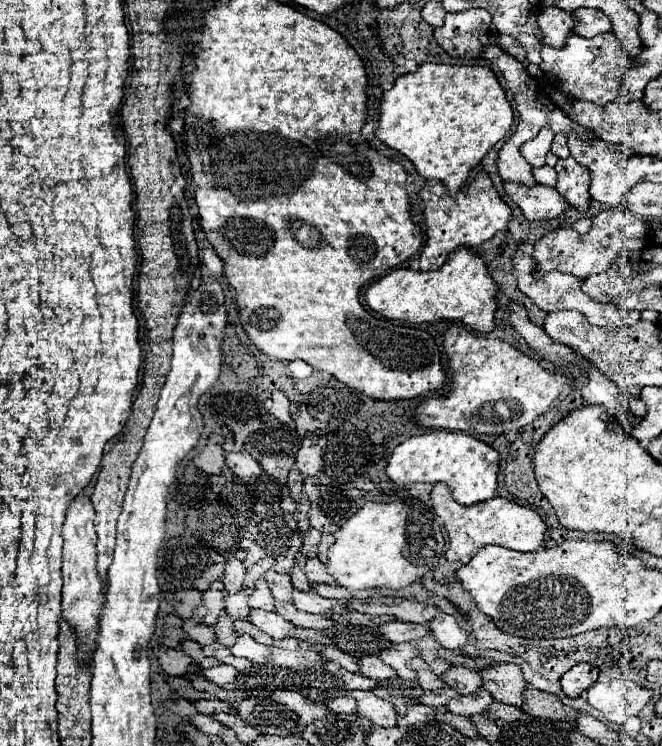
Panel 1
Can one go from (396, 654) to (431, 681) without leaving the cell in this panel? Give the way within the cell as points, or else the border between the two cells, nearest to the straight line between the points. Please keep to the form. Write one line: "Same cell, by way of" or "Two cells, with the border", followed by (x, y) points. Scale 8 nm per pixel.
Two cells, with the border (416, 681), (416, 669), (413, 669), (413, 667), (411, 667), (409, 663), (413, 659), (420, 657)

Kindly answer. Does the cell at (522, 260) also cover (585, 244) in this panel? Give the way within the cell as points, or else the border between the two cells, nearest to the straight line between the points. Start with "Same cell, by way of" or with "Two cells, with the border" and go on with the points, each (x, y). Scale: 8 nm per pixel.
Two cells, with the border (533, 243), (532, 254), (537, 262), (538, 271), (536, 274), (538, 276), (557, 270), (575, 275), (578, 281)

